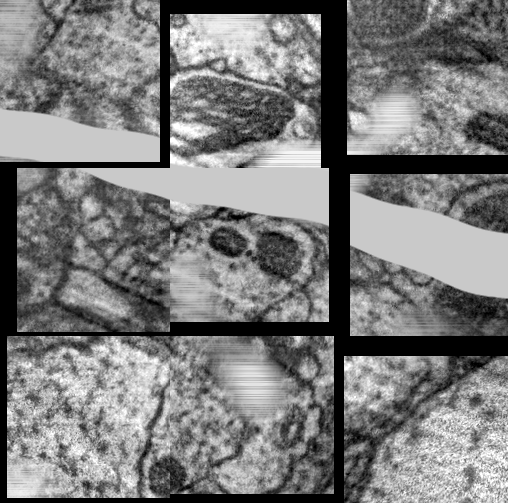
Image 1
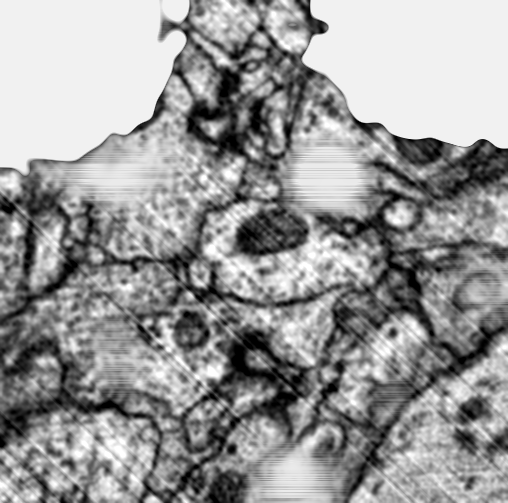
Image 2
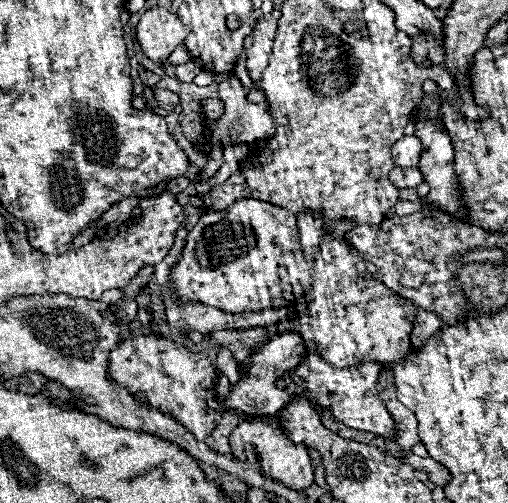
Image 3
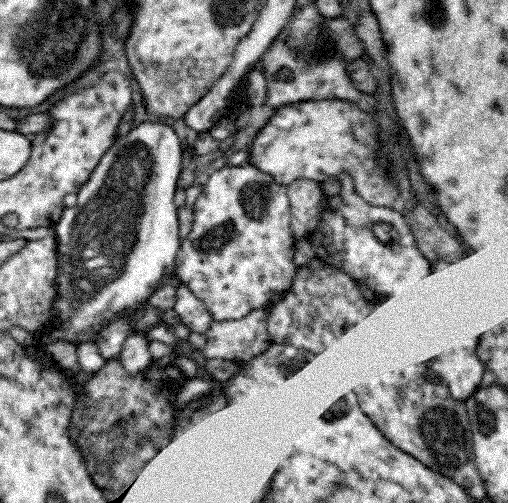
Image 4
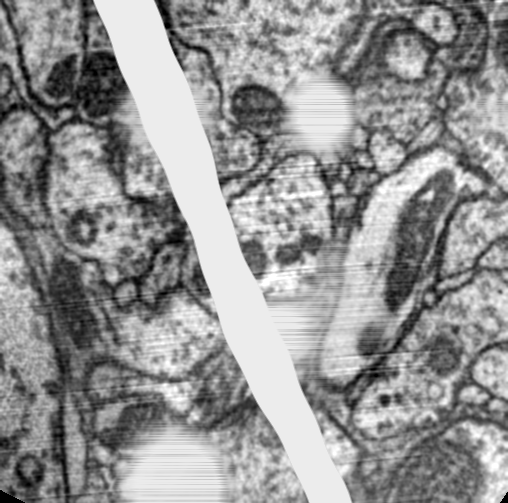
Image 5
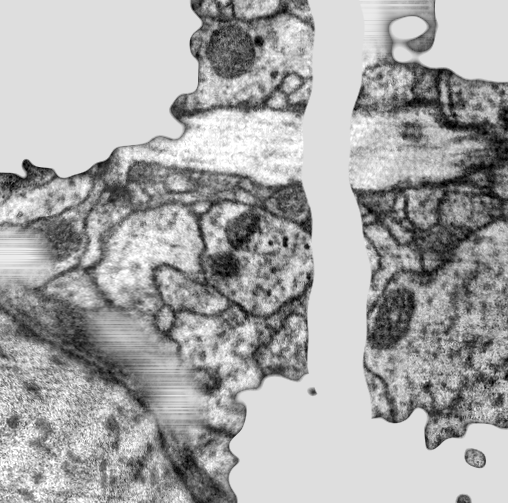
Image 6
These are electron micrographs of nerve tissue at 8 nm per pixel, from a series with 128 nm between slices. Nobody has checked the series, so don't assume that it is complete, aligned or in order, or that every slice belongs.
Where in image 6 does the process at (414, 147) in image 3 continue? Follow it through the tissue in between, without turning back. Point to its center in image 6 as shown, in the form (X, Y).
(421, 205)

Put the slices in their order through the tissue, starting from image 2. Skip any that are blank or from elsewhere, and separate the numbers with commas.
2, 3, 1, 4, 5, 6

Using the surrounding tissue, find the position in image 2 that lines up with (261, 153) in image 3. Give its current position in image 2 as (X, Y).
(216, 160)

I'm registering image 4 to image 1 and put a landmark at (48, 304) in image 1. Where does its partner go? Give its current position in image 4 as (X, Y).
(176, 430)

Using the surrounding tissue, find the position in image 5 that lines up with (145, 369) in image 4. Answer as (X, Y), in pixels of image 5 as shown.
(382, 117)

